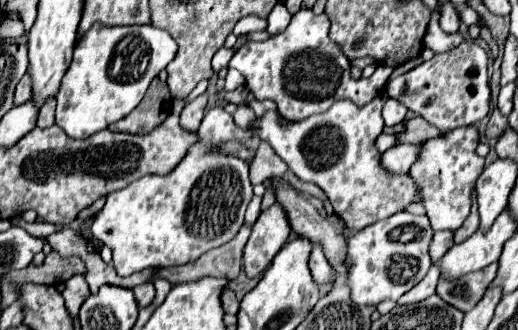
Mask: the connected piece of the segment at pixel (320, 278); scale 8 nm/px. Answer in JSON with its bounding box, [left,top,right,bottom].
[309,243,335,285]

